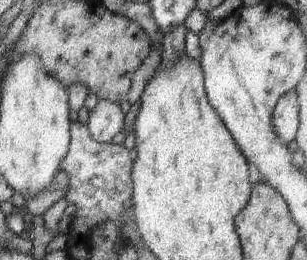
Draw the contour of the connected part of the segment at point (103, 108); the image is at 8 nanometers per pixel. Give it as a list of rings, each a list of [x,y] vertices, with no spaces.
[[[100,99],[89,111],[88,127],[92,138],[99,143],[110,143],[120,138],[125,114],[119,104]]]

